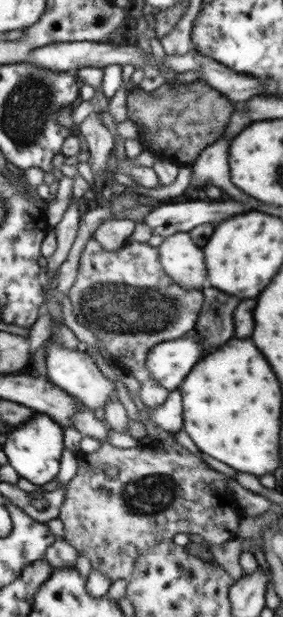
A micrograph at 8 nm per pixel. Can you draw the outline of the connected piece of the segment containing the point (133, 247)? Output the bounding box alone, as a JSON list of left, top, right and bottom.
[68,238,207,407]

